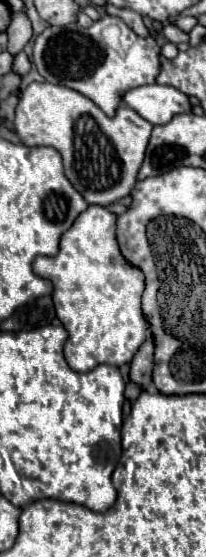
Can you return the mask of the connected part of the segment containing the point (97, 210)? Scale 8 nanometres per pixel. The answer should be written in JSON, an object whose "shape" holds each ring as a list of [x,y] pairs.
{"shape":[[[89,205],[63,233],[63,243],[55,257],[37,257],[33,271],[53,283],[53,303],[57,317],[69,331],[65,359],[73,371],[91,371],[97,365],[121,367],[147,339],[149,323],[141,311],[145,275],[129,265],[121,255],[115,237],[117,215],[107,207]]]}

